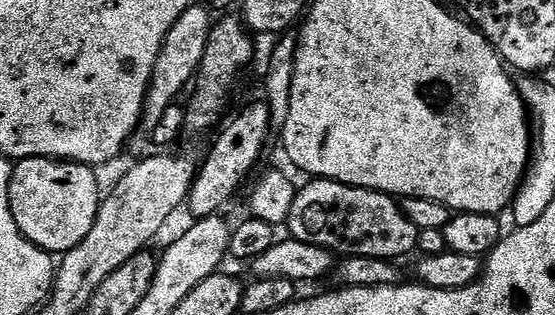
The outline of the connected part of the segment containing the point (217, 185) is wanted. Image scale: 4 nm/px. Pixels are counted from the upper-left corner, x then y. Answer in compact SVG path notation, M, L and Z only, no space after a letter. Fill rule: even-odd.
M266 102L251 104L244 112L239 112L227 124L227 129L215 140L211 153L199 165L199 172L191 192L187 196L186 207L191 208L192 217L214 216L235 196L235 191L243 184L243 179L255 168L263 143L272 135L271 111Z

